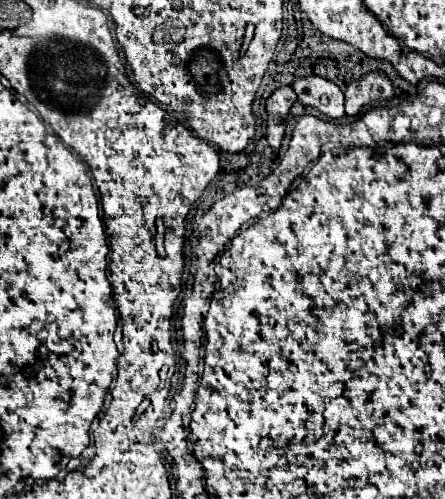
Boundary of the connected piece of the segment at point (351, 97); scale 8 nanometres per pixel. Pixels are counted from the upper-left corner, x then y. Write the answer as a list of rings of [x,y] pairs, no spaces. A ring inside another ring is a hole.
[[[372,71],[358,81],[352,81],[346,89],[346,115],[356,115],[370,101],[382,101],[392,97],[392,83],[382,71]]]

